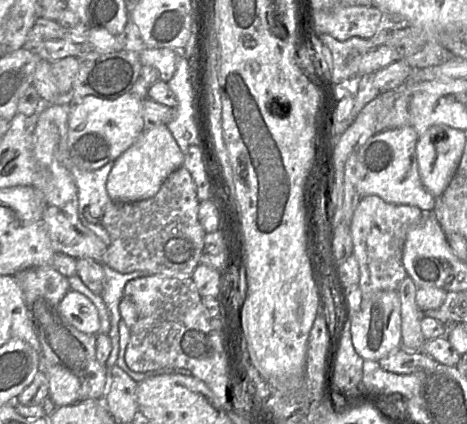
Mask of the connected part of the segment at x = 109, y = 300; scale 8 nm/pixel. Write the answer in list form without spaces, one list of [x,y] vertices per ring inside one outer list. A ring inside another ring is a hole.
[[[104,265],[104,273],[104,288],[101,296],[109,309],[112,326],[116,326],[117,321],[121,319],[119,305],[124,297],[127,282],[136,278],[150,276],[150,273],[146,271],[120,273],[107,265]]]

